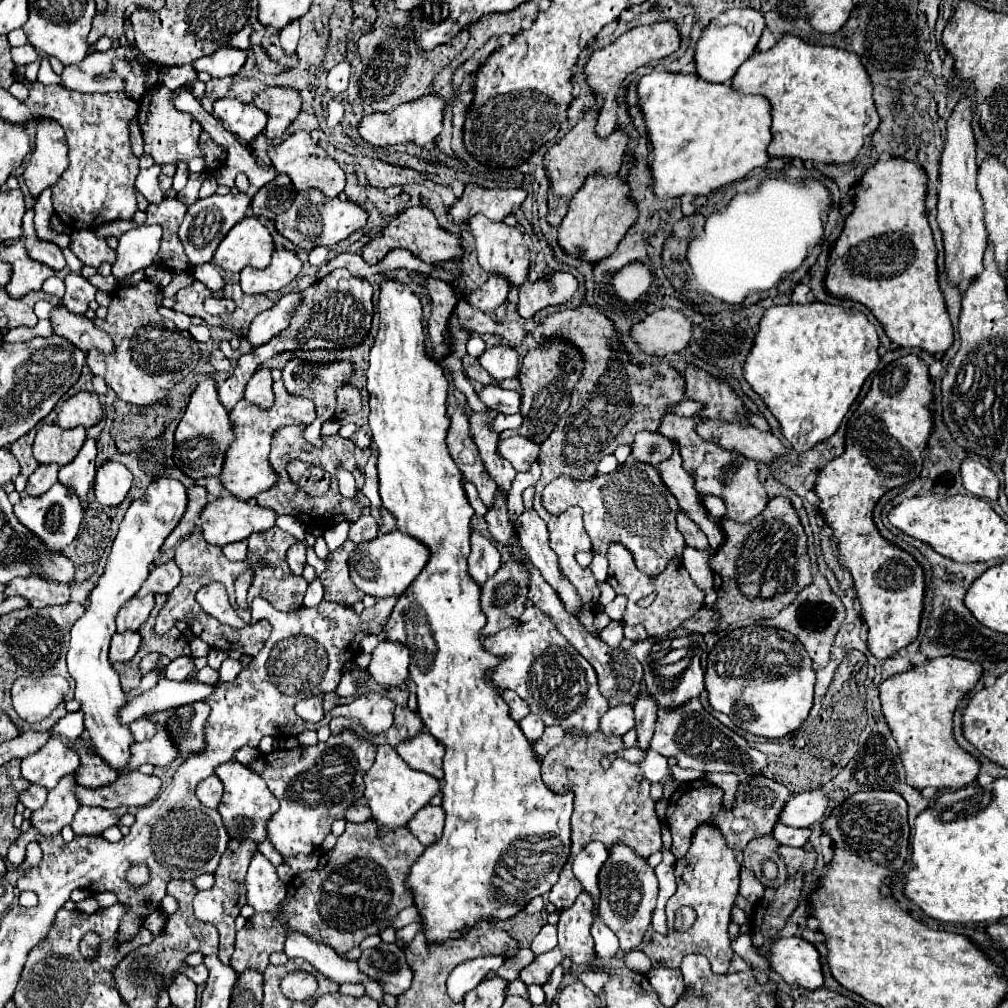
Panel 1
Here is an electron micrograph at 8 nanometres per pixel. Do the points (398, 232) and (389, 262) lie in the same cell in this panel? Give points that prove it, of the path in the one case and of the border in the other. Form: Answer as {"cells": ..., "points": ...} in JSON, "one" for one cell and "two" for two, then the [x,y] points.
{"cells":"two","points":[[373,265],[379,263],[389,251],[403,248],[409,249],[421,261],[436,266]]}

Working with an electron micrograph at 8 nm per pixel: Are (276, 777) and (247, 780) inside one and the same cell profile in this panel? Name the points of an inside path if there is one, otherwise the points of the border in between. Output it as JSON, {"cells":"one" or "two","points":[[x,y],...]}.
{"cells":"two","points":[[249,766],[249,769],[257,772],[266,781],[268,790],[272,791],[280,805],[278,811],[267,823],[267,838]]}

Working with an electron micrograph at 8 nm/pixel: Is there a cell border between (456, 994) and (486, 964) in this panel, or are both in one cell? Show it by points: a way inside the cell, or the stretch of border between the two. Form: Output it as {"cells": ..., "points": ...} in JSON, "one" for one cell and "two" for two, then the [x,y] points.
{"cells":"one","points":[[463,979]]}

